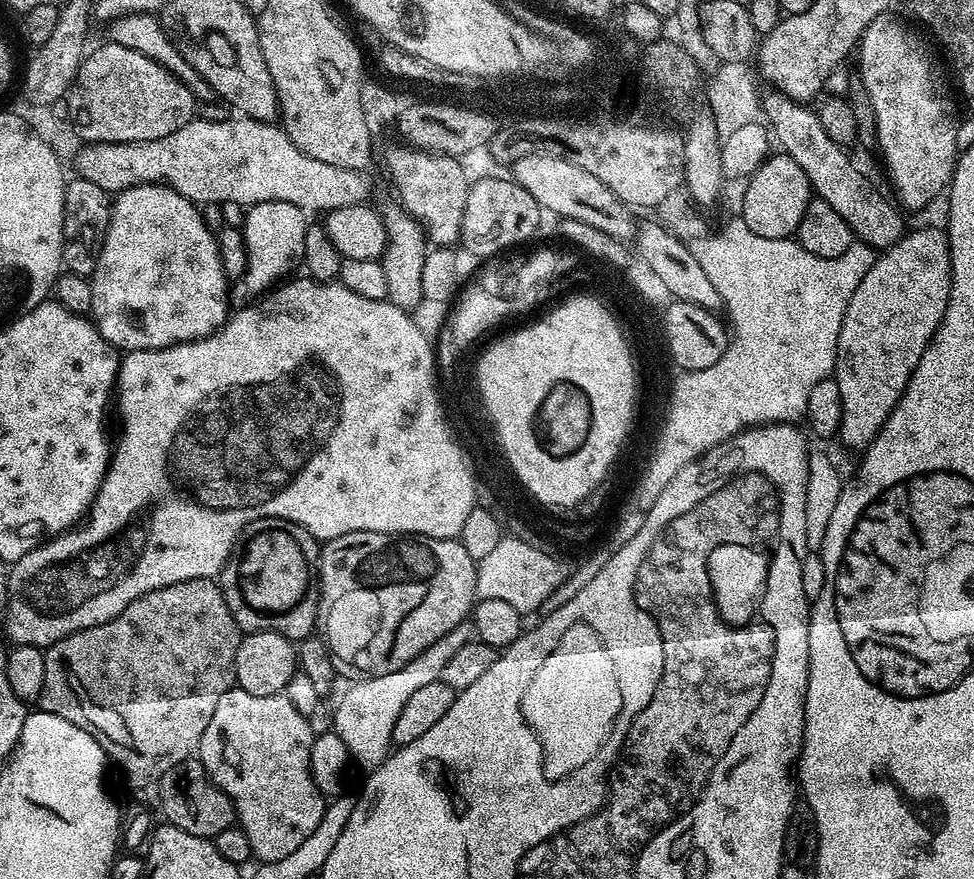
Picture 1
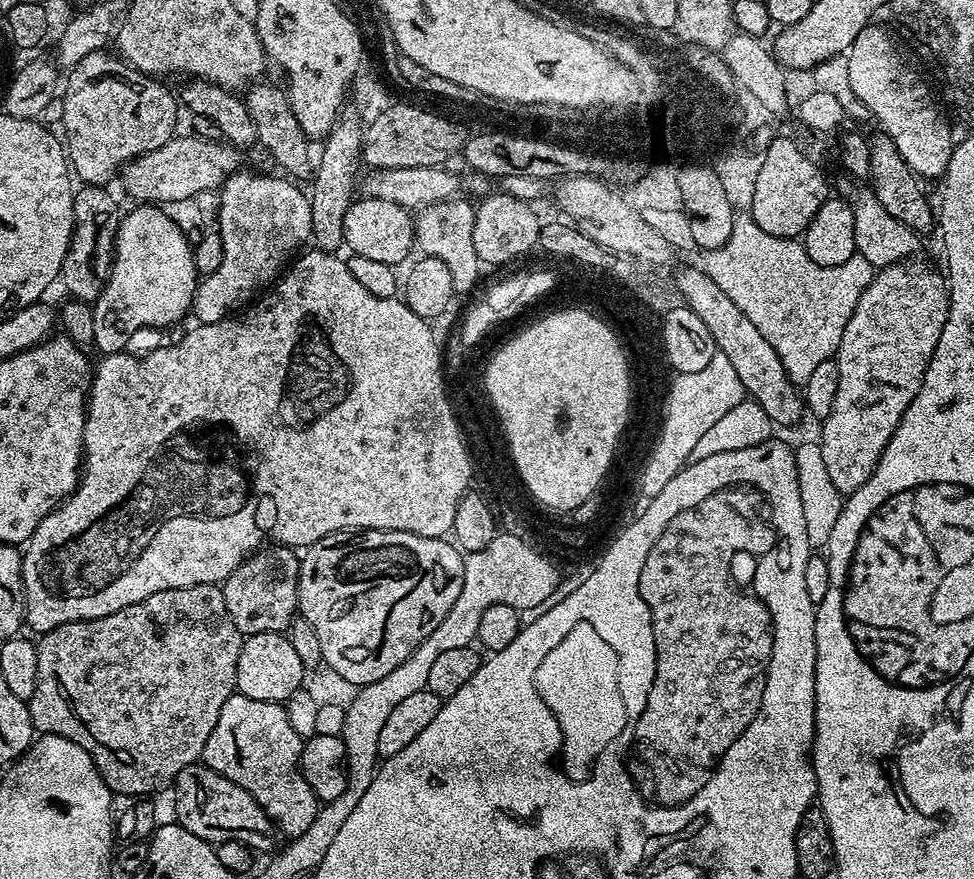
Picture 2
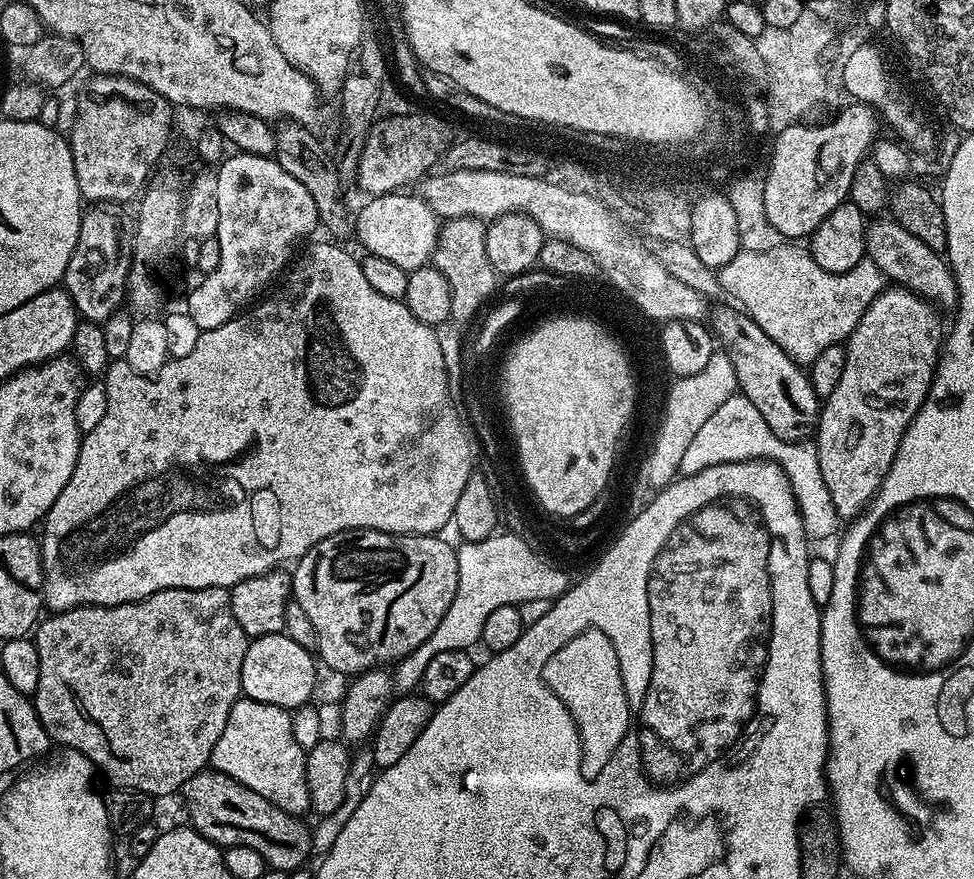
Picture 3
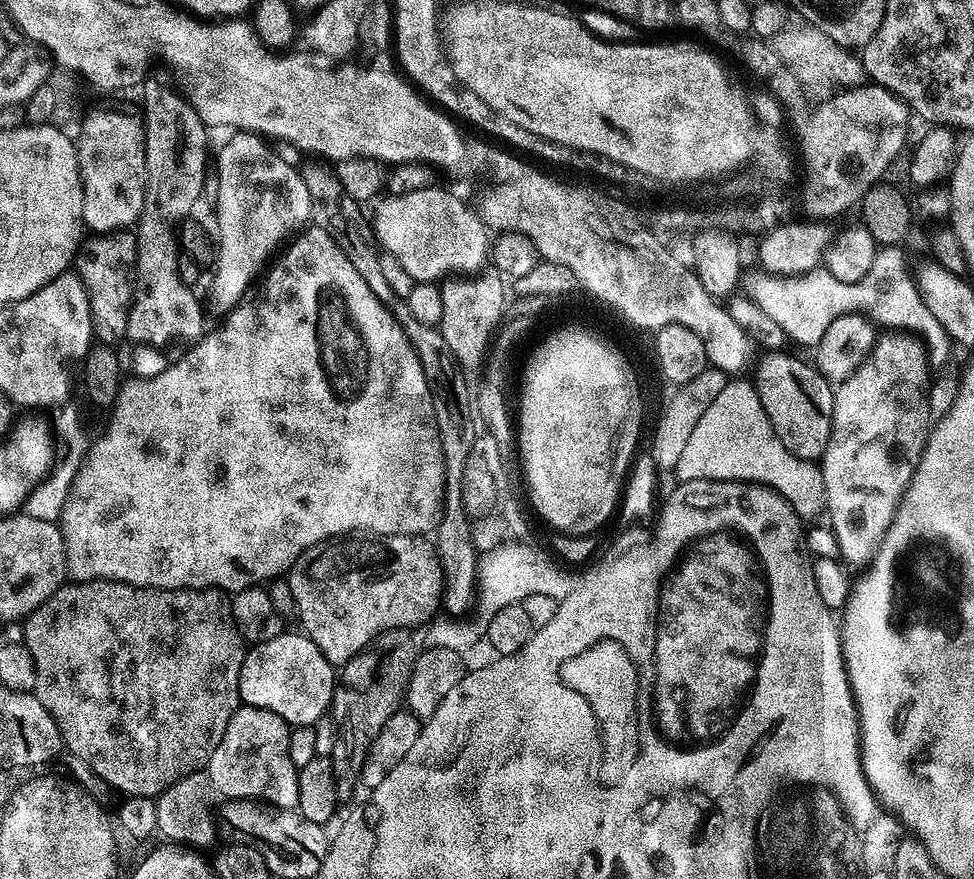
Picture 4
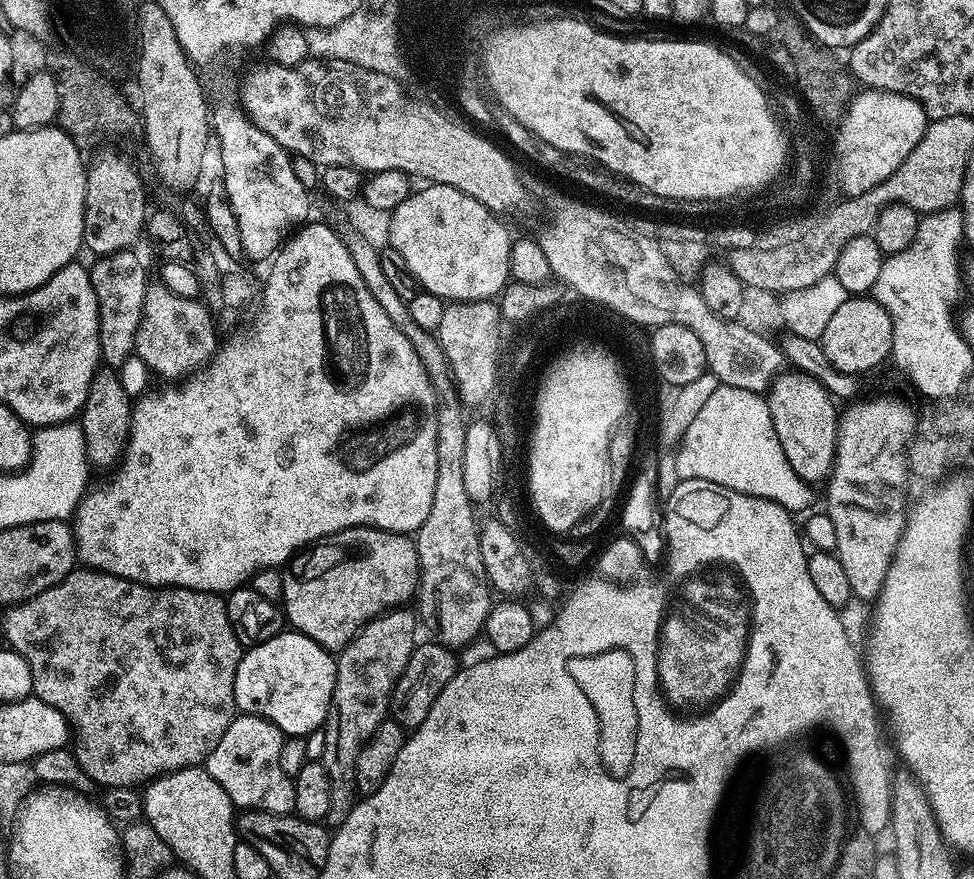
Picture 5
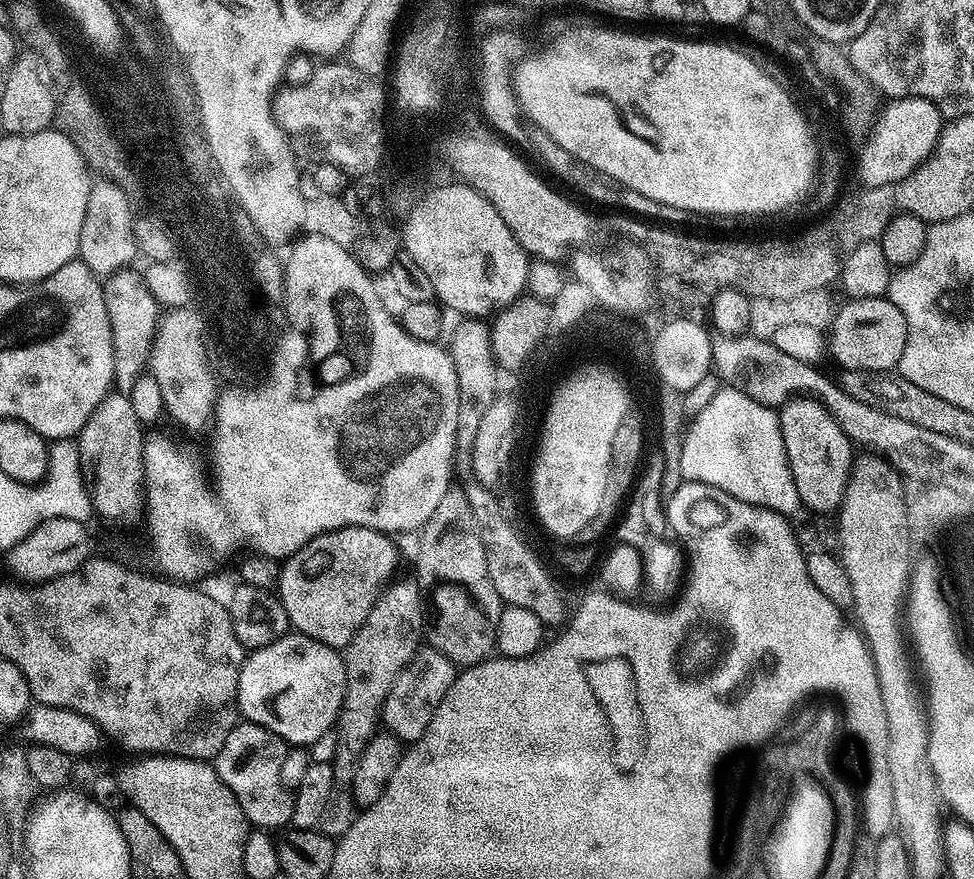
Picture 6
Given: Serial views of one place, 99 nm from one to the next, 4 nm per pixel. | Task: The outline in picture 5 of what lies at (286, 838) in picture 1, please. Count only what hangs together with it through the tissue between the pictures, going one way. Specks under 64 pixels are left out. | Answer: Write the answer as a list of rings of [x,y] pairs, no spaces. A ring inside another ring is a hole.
[[[237,714],[226,726],[222,742],[208,755],[208,773],[226,790],[237,809],[257,808],[270,814],[289,815],[294,809],[294,780],[282,770],[282,746],[286,737],[266,718]]]

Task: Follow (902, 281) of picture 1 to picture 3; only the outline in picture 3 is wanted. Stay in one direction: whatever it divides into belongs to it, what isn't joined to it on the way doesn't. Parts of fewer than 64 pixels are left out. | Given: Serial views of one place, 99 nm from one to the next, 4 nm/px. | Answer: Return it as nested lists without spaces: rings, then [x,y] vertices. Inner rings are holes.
[[[892,286],[870,302],[866,314],[862,314],[847,338],[842,378],[838,378],[834,394],[823,401],[820,422],[814,433],[818,466],[822,466],[822,479],[830,489],[830,499],[841,521],[855,520],[876,497],[914,414],[918,414],[928,396],[932,378],[936,375],[936,361],[942,351],[939,315],[941,313],[923,297],[907,288]]]

